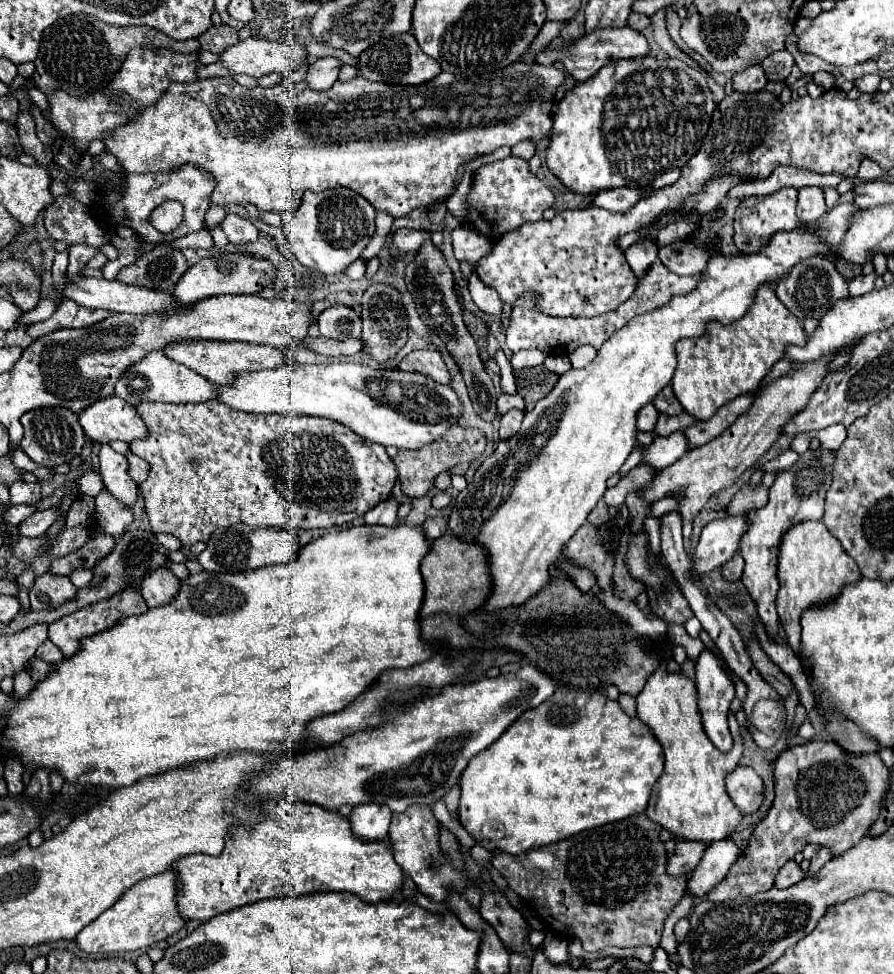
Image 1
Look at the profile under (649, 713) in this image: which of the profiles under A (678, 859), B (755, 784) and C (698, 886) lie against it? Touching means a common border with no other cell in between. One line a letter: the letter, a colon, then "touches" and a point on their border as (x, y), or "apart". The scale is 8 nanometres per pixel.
A: touches (694, 839)
B: touches (728, 794)
C: touches (718, 840)

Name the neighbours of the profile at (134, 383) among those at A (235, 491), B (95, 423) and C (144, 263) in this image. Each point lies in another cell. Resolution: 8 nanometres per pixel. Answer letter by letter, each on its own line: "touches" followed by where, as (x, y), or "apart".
A: touches (174, 403)
B: touches (123, 400)
C: apart

